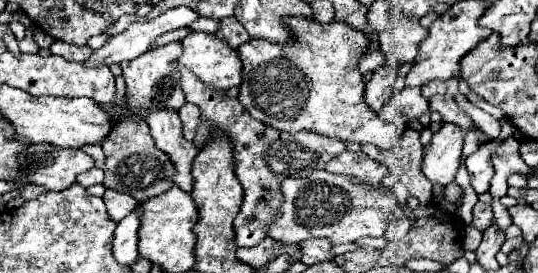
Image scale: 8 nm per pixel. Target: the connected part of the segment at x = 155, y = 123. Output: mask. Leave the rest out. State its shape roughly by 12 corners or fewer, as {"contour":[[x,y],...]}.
{"contour":[[173,110],[149,112],[155,146],[173,160],[173,184],[191,194],[193,142],[181,136]]}

